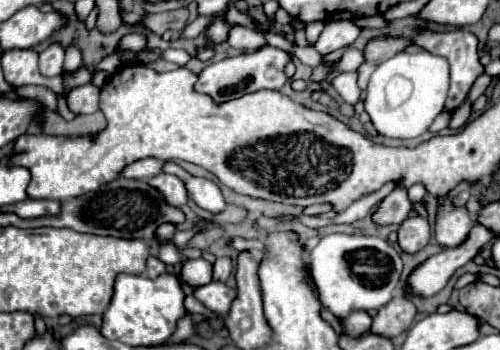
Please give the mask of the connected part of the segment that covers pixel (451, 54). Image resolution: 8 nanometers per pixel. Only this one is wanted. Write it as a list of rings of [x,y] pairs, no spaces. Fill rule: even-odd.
[[[422,32],[412,42],[426,48],[428,52],[448,60],[448,64],[450,64],[450,92],[448,92],[446,108],[456,110],[466,100],[466,94],[472,88],[474,80],[484,72],[484,66],[478,60],[478,38],[472,32],[440,32],[440,34],[438,32]]]

